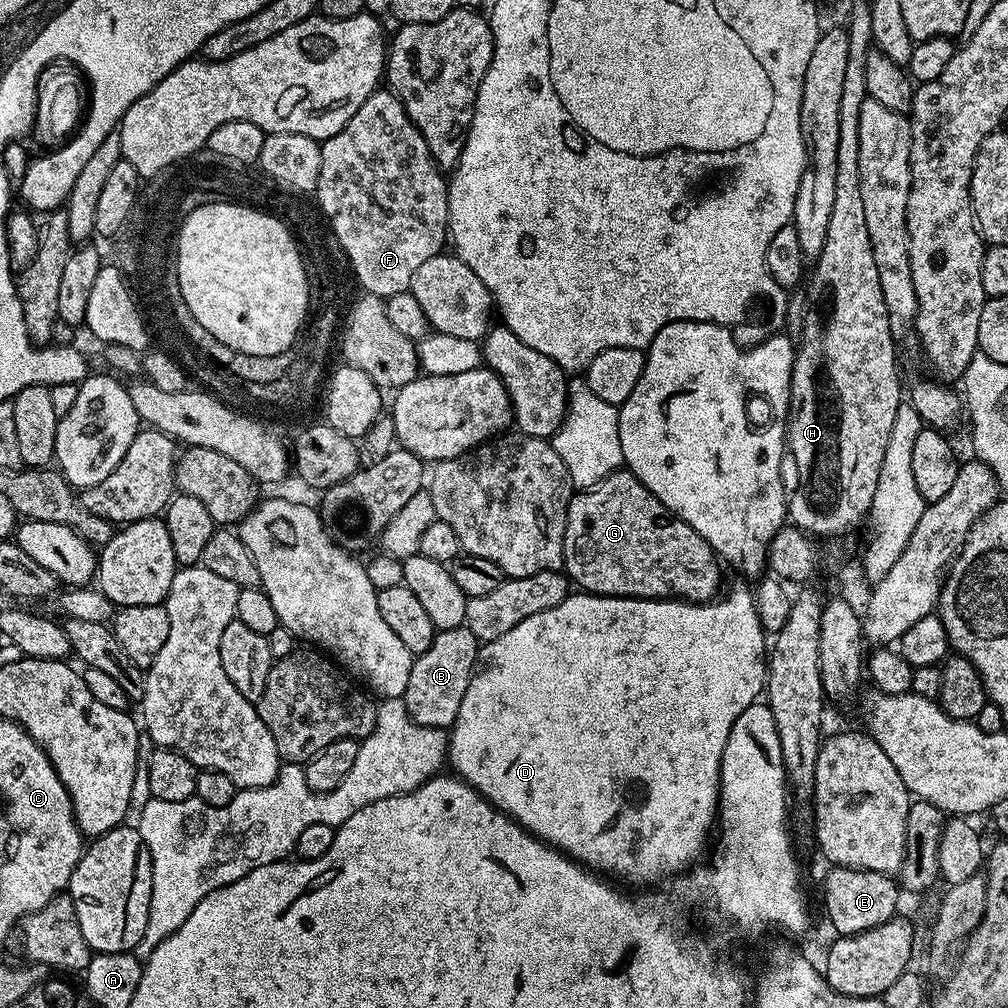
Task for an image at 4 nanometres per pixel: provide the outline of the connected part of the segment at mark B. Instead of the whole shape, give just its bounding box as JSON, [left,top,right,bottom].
[402,626,481,729]

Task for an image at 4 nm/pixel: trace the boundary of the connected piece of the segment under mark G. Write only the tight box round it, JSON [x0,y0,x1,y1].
[563,470,722,604]

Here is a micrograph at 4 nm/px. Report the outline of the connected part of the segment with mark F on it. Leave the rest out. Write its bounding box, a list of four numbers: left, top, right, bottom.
[314,90,450,298]

